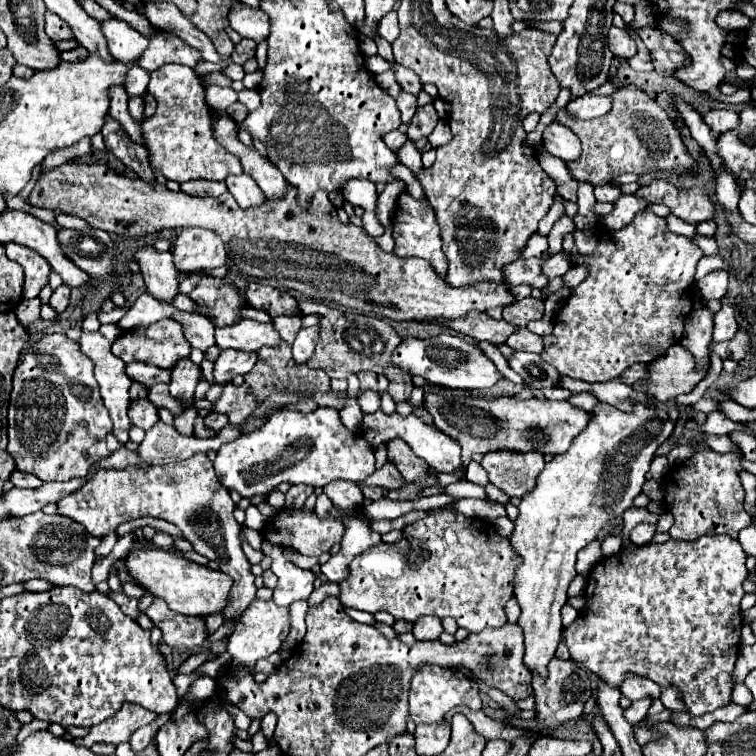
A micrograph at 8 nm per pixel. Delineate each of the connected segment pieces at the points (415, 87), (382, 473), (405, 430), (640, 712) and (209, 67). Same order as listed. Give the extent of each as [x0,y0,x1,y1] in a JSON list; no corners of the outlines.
[[392,62,422,96],[357,464,408,490],[362,410,460,472],[624,698,650,724],[195,61,229,74]]

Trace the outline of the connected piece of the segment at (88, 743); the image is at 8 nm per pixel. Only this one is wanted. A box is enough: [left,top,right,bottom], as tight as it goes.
[73,704,158,748]

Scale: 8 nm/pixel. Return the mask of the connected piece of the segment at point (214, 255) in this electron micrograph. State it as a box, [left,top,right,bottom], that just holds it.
[174,228,226,272]

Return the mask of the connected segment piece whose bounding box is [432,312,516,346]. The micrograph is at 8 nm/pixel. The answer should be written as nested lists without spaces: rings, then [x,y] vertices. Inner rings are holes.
[[[468,312],[468,316],[456,320],[432,320],[432,322],[450,328],[454,332],[466,334],[476,342],[488,342],[492,346],[504,344],[508,336],[516,332],[516,326],[508,324],[506,320],[494,320],[486,312]]]

